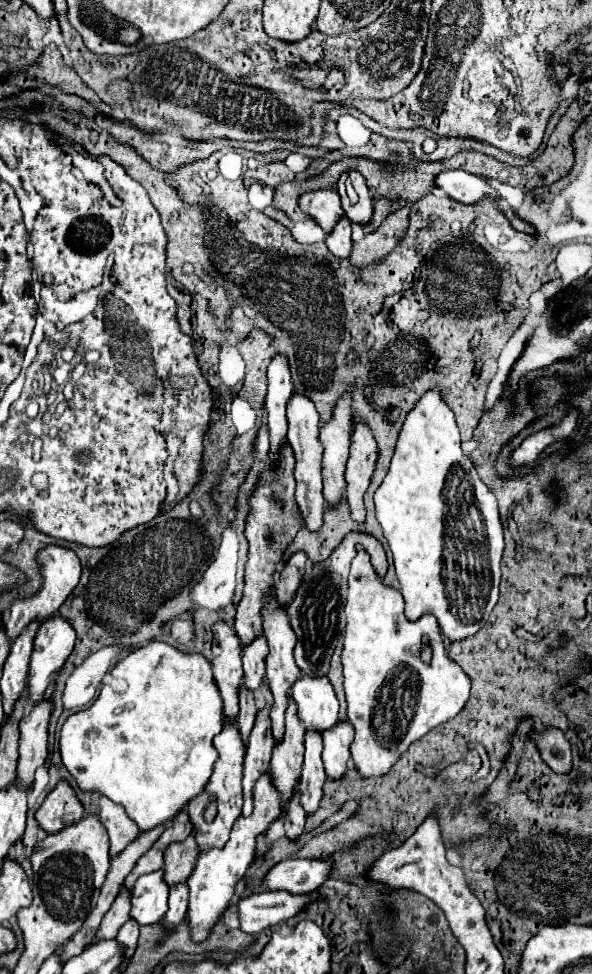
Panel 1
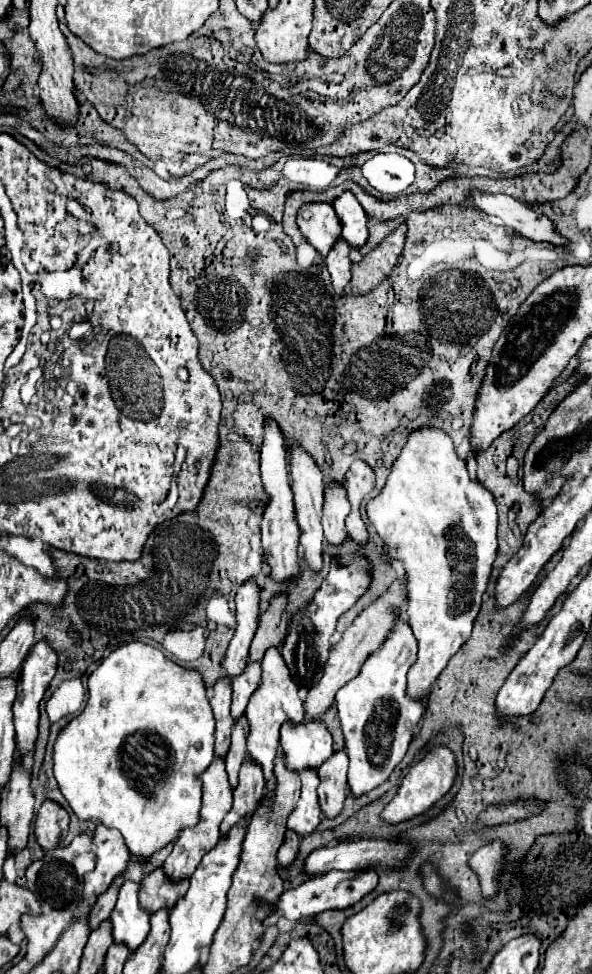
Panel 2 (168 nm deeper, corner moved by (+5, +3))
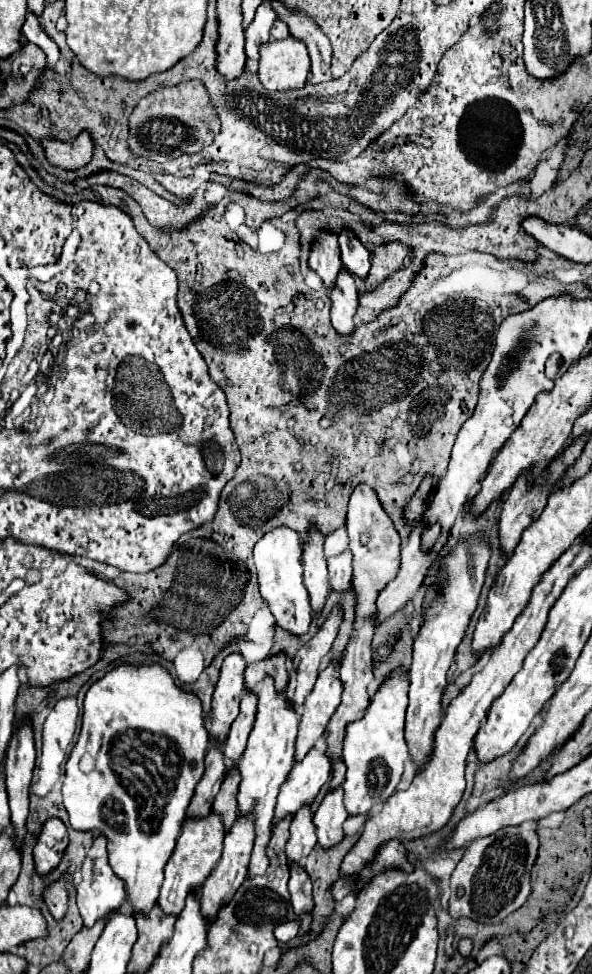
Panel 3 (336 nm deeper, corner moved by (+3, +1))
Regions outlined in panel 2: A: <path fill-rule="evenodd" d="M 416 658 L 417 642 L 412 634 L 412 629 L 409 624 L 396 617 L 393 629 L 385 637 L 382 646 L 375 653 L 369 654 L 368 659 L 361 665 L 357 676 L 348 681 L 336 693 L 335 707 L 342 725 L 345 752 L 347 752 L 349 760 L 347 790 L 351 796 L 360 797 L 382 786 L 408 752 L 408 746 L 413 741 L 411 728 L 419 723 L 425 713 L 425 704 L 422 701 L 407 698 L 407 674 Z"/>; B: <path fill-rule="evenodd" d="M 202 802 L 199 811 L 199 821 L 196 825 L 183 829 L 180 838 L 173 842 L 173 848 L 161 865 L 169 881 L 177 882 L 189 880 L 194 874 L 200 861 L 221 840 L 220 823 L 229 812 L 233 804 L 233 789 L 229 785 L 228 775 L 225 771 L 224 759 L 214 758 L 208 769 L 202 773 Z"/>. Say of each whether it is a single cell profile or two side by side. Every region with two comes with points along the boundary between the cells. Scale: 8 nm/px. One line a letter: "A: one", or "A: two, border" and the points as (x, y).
A: one
B: one

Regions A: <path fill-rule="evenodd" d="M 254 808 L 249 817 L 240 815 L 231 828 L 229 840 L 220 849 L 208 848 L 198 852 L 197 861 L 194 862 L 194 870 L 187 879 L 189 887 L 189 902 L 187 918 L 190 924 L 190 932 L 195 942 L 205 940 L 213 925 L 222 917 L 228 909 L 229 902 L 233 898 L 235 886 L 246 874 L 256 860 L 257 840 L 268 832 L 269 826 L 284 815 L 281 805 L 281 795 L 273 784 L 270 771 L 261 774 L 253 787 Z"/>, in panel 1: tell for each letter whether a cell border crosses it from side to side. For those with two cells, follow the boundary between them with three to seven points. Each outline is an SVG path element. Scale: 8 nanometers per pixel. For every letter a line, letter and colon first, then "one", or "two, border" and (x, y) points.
A: one

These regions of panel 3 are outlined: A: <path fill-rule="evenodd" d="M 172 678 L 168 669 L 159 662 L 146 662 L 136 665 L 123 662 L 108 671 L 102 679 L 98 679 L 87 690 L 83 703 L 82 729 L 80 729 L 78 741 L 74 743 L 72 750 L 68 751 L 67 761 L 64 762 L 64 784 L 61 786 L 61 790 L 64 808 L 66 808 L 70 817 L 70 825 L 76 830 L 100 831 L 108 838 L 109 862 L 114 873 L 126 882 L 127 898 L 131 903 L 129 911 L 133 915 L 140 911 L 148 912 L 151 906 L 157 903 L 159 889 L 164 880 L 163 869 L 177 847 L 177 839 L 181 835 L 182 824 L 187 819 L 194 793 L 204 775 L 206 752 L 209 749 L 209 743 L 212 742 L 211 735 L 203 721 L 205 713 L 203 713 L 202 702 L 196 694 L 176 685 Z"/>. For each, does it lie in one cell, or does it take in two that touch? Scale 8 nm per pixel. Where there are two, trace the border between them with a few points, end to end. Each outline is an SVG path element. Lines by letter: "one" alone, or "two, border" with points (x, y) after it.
A: one

